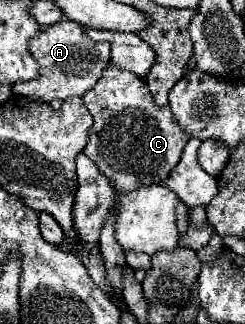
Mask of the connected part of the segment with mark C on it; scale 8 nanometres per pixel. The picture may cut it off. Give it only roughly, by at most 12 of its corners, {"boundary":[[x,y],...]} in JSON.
{"boundary":[[108,66],[86,102],[84,154],[110,180],[100,234],[122,290],[118,202],[164,184],[190,136],[134,72]]}

